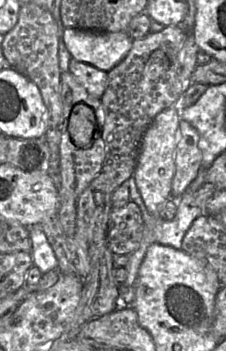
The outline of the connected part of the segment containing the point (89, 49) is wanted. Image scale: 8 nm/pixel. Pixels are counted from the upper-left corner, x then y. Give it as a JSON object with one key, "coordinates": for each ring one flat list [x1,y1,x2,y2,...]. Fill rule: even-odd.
{"coordinates":[[65,28,63,40,74,59,109,72,127,56,134,39,127,31,98,32]]}

